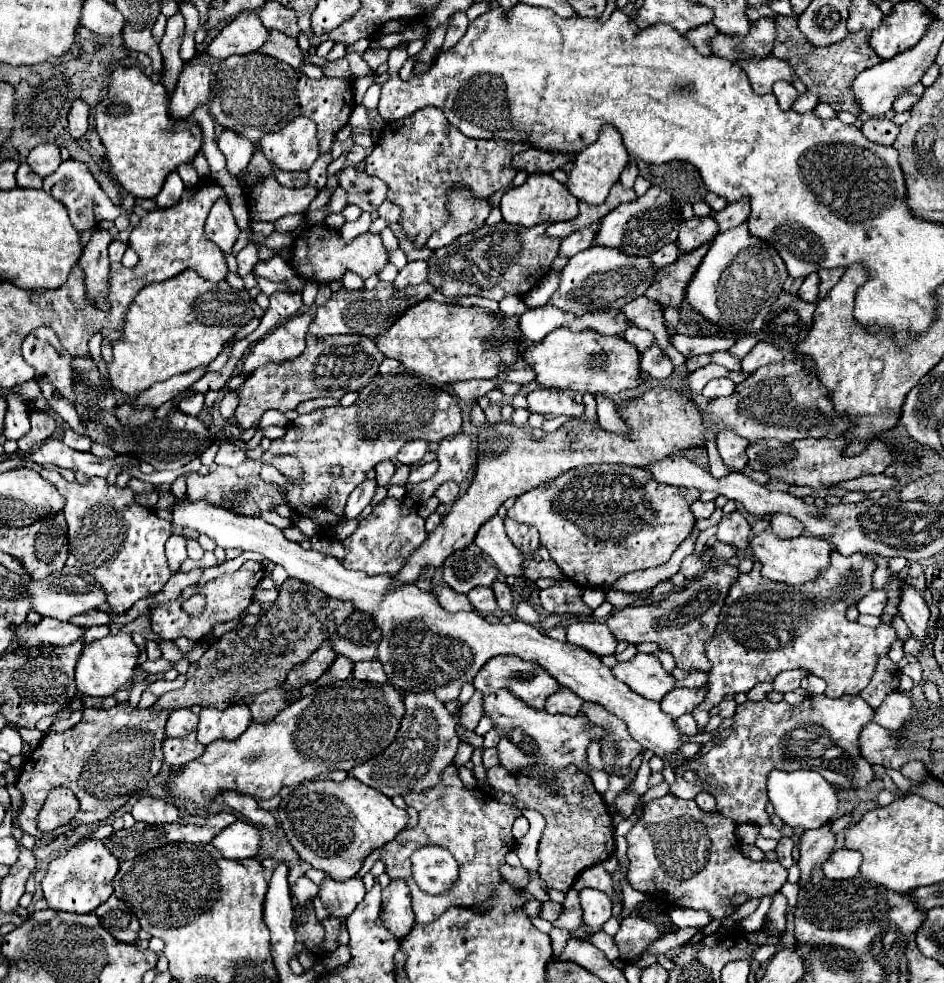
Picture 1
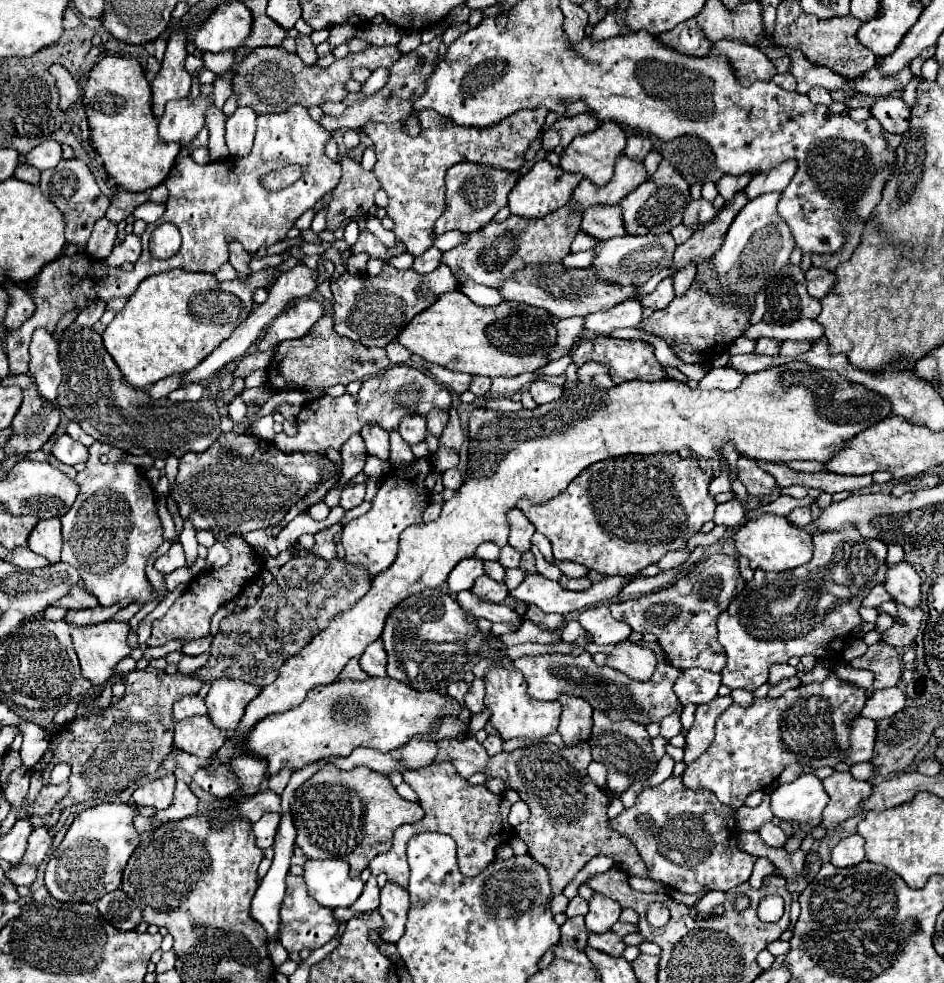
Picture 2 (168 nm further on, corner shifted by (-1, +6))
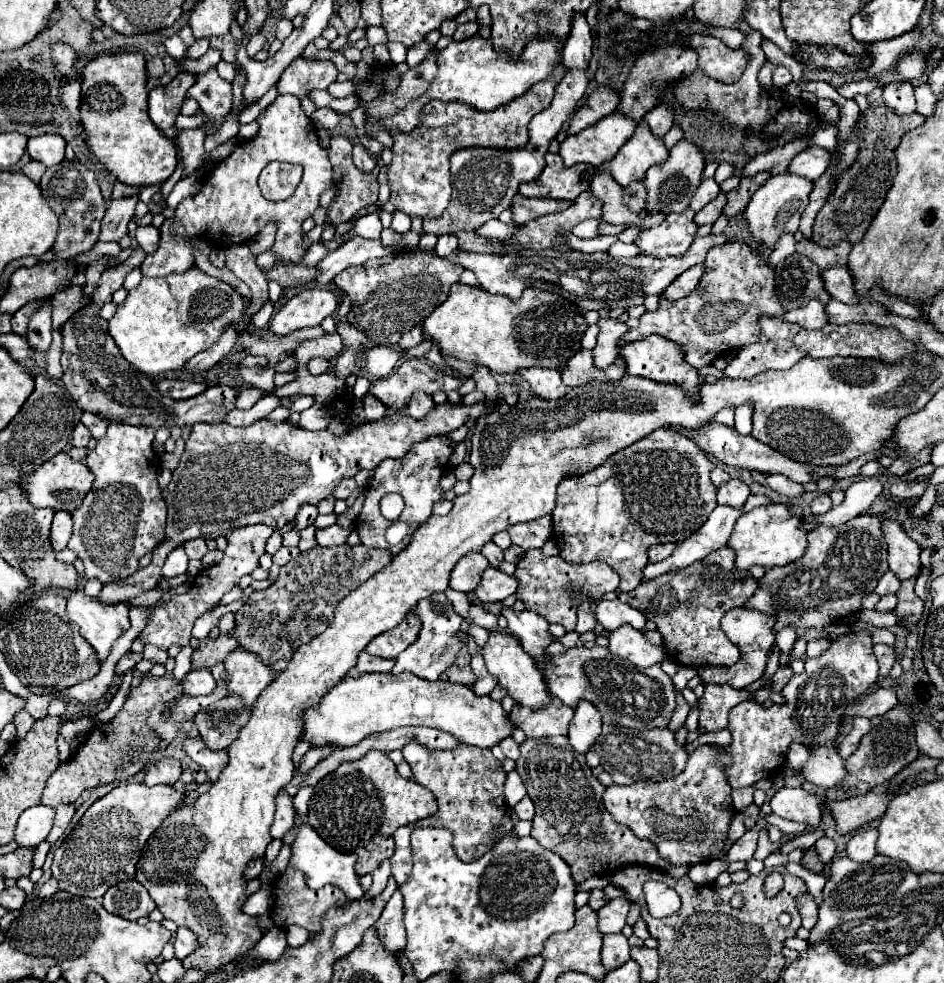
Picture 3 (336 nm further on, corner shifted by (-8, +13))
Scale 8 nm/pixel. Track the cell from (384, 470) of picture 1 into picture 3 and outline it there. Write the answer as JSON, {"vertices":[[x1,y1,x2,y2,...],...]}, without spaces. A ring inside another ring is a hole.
{"vertices":[[370,394,364,398,364,412,366,412,368,422,378,422,388,416,388,408,380,400,372,398]]}

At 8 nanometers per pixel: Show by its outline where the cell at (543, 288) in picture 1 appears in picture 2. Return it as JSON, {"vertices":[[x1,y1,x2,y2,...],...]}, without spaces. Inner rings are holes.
{"vertices":[[593,251,569,253,569,255,563,259,563,263,565,263,567,267,577,267,577,269,583,269,583,267,591,265,591,261,593,261]]}

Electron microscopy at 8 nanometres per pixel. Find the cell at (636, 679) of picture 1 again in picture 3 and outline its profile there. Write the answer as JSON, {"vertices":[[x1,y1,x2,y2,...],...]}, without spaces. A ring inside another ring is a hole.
{"vertices":[[622,626,620,630,614,630,608,634,608,650,612,654,618,654,626,660,630,660,638,668,648,668,660,660,664,660,664,650,660,646,654,646,646,640,646,636,632,628,632,626]]}

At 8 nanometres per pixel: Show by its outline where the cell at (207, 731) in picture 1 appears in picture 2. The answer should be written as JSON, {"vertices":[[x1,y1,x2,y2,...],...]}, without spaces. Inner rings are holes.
{"vertices":[[223,677,223,679,213,681,205,697,213,725,217,725,219,729,235,731,245,713,247,703,255,699,259,691,261,691,259,687,249,685,241,679]]}

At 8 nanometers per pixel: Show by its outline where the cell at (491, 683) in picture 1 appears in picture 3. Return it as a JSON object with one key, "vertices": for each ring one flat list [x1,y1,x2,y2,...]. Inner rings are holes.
{"vertices":[[574,646,562,654,546,656,542,676,548,692,558,696,566,706,576,708,576,702,584,698,600,710,602,722,614,726,640,730,666,728,676,708,676,690,672,678,662,670,660,662,650,668,638,668,602,646]]}

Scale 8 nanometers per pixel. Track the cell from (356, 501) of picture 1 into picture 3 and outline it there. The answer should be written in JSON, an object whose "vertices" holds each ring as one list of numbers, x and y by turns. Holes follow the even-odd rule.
{"vertices":[[348,478,348,480,342,480,338,486,336,486,336,490,334,490,334,498,342,498,342,500,346,500,354,490,358,488,358,484,356,484,356,480,354,478]]}

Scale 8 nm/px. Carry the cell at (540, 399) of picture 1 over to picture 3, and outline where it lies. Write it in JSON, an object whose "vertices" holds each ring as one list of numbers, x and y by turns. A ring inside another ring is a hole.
{"vertices":[[532,368,532,370,520,370,518,372,530,388,546,400,558,400,566,394,566,386,560,378,558,370,548,370,548,368]]}

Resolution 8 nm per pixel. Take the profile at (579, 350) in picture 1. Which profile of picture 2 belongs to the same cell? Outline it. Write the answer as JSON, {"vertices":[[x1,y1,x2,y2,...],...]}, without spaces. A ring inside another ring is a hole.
{"vertices":[[601,335,595,341,581,339,577,349,573,351,573,363,577,363,577,367,581,367,587,361,599,361,599,363,607,365,609,375,615,385,625,383,625,381,633,381,633,379,641,379,641,381,667,379,663,365,653,355,653,345,647,341,625,341,625,339,613,339,607,335]]}

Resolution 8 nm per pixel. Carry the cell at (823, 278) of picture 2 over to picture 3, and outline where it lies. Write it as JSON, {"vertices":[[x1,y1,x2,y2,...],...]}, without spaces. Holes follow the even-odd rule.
{"vertices":[[828,268,822,270,822,282,824,290,844,304,856,304,856,294,852,290,852,276,848,268]]}

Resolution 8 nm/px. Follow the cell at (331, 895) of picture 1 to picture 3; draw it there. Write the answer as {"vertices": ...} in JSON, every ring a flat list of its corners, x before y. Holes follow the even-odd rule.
{"vertices":[[306,822,300,824,300,834,298,834,296,842,292,844,290,866,294,866,296,870,300,870,304,874,304,880,312,890,318,890,318,888,324,888,326,884,330,884,330,886,340,888,348,900,360,900,364,896,364,888,360,886,360,876,354,872,354,862,356,862,354,854,342,854,342,852,334,850]]}

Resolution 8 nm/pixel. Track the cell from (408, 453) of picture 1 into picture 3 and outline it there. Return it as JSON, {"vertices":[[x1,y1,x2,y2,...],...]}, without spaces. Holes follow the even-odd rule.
{"vertices":[[414,394,414,398,410,400,410,404,406,408,406,414,410,418,414,418,414,420,420,420,432,410,432,406,434,406,432,396,428,396,428,394]]}

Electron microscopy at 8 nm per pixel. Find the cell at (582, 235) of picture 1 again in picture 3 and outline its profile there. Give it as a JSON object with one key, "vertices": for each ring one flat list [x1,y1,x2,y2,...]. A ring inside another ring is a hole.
{"vertices":[[596,174,590,182,590,192,602,202,602,220,614,226,626,226,626,228,652,228,658,226,664,216,652,214,642,216,642,212,634,212,624,204,624,188,614,182,614,178,608,178,608,174]]}

